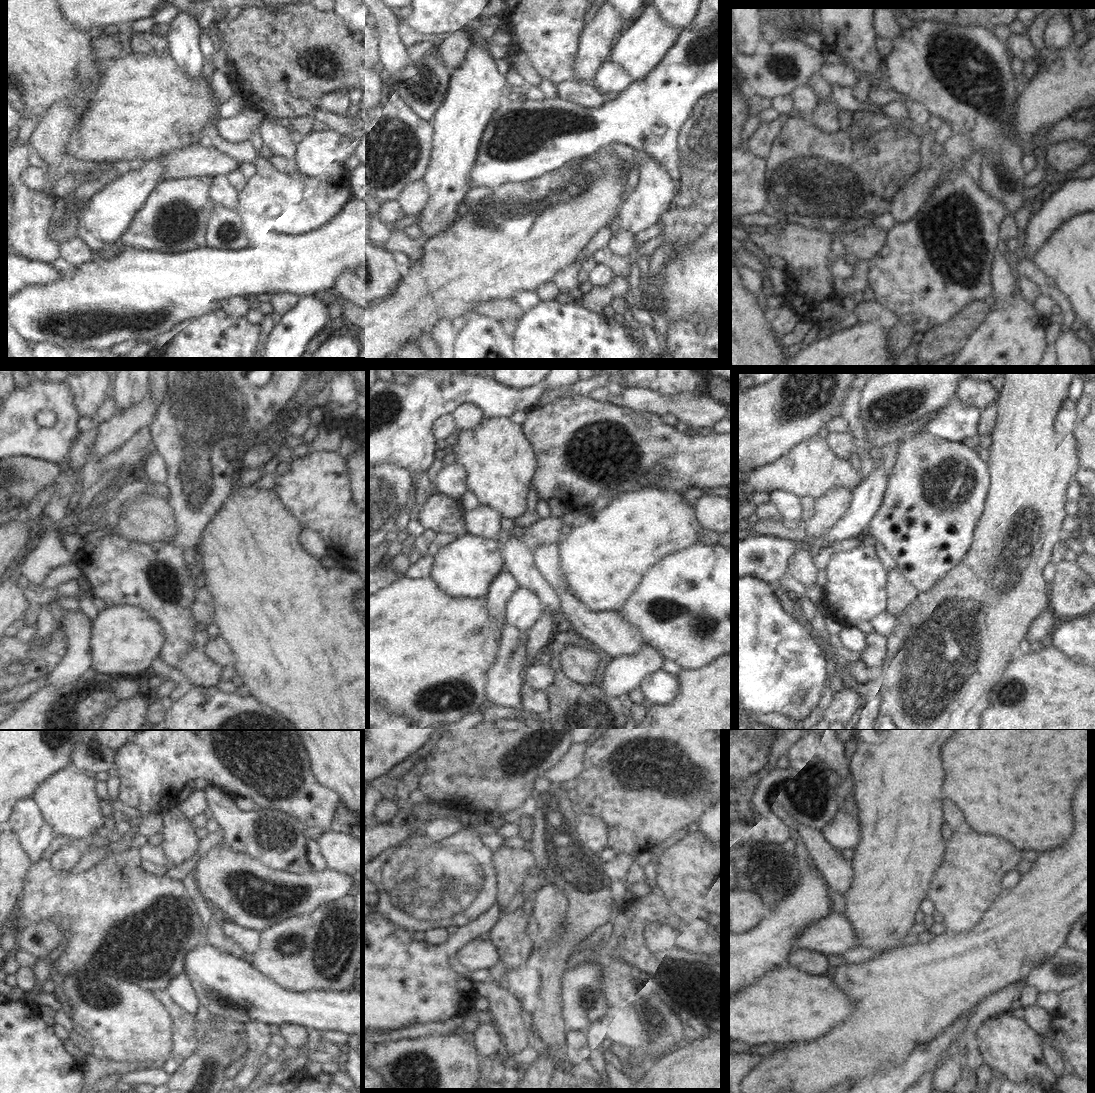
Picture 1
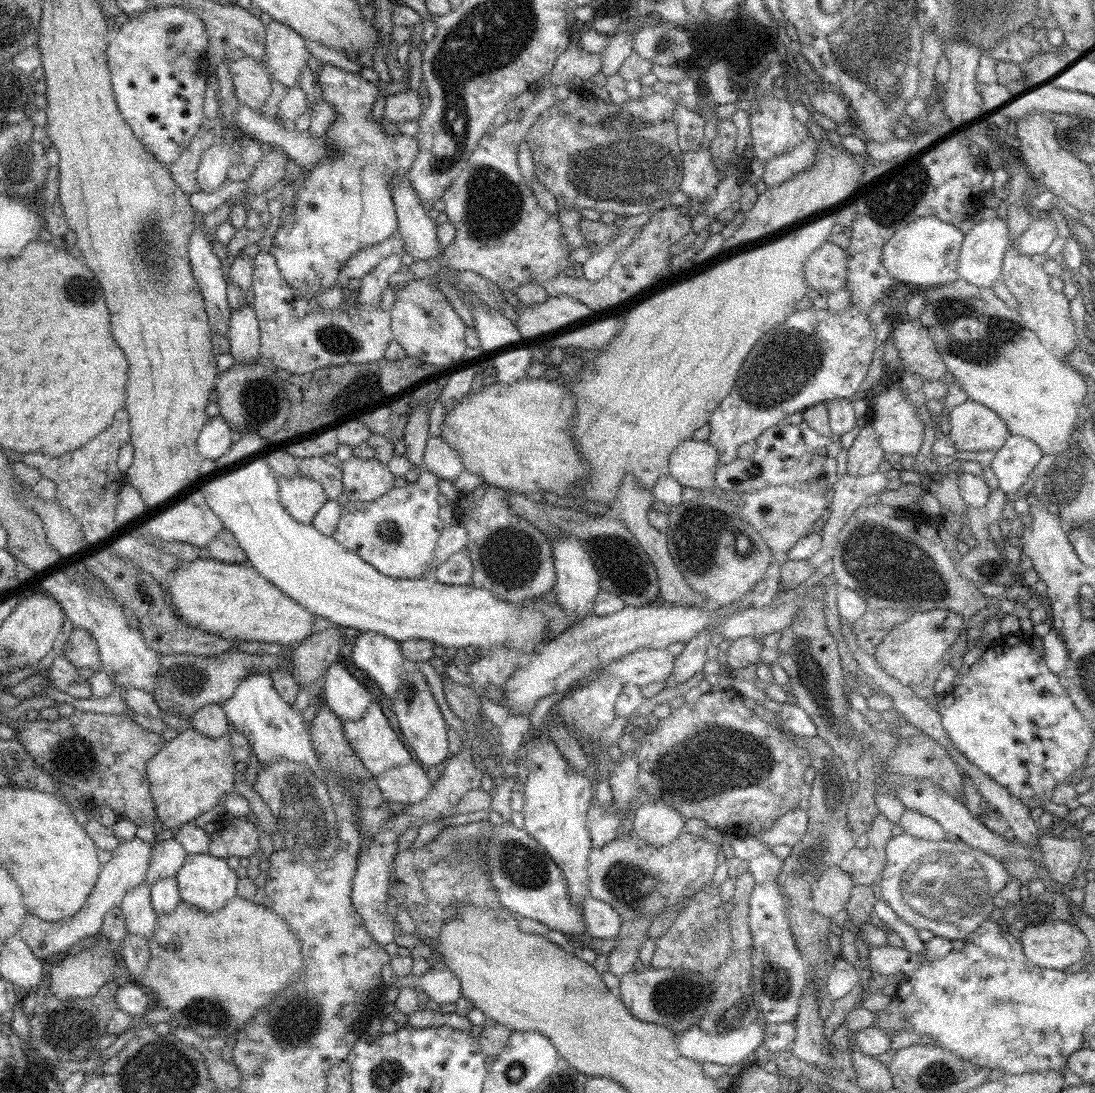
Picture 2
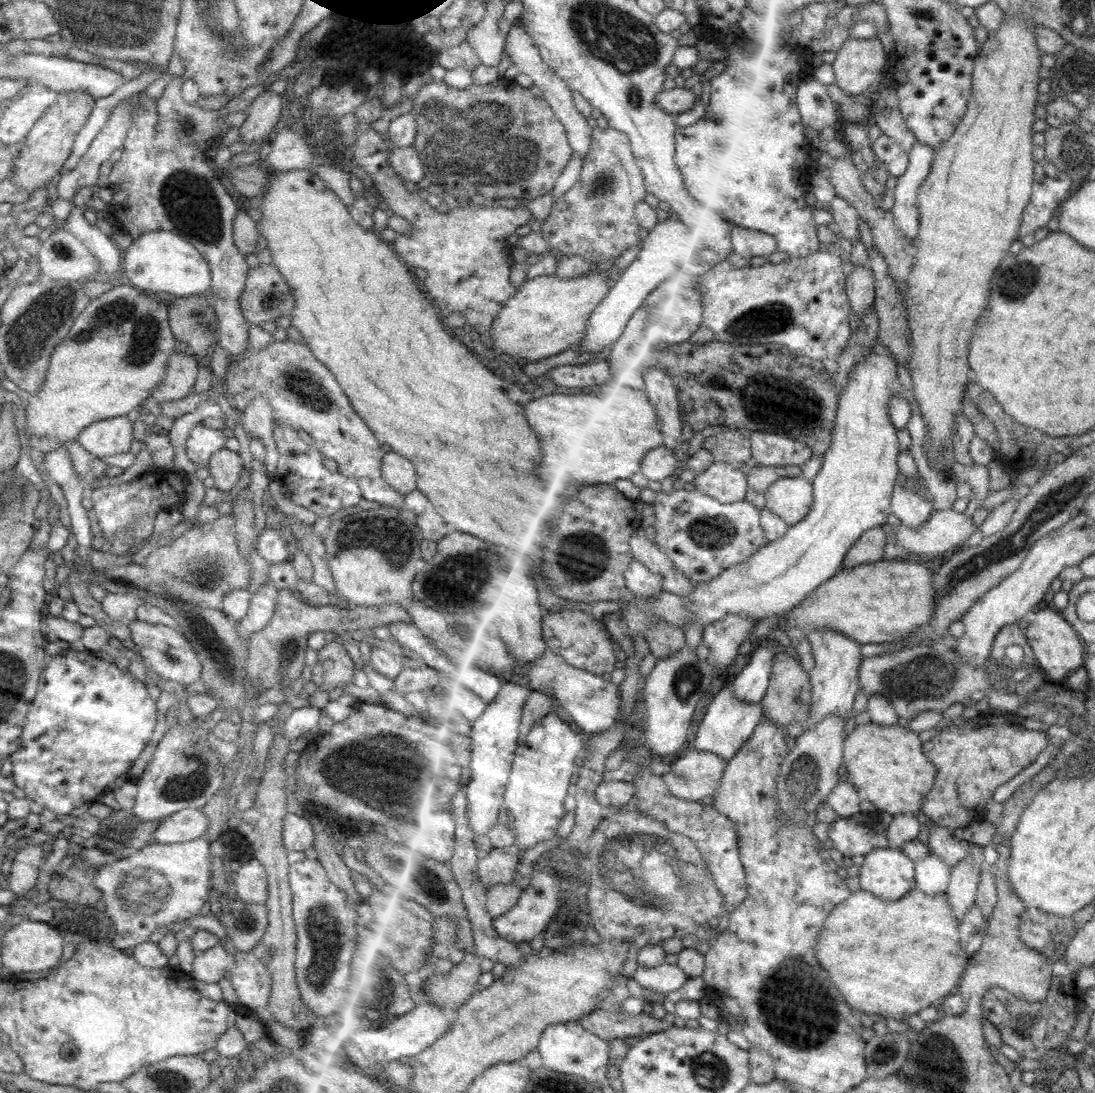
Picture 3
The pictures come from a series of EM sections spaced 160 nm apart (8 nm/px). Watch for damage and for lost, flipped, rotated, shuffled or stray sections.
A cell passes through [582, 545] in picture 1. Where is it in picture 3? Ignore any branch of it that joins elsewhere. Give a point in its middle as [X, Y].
[1077, 832]

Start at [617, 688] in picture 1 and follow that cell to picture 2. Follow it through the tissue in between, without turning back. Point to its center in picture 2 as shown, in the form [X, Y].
[17, 964]

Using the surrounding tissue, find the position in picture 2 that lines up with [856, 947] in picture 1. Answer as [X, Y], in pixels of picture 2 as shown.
[185, 534]

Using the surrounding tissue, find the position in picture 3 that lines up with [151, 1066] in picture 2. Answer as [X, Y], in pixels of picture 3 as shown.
[943, 1065]

